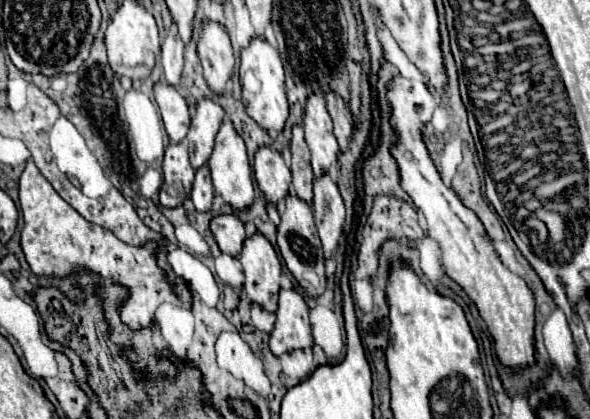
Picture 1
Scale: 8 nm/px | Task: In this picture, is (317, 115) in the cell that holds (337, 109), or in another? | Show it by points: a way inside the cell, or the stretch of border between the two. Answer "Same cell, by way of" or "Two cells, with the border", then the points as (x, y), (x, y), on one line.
Two cells, with the border (324, 96), (326, 108), (328, 109), (328, 114), (330, 115), (330, 118), (333, 122), (333, 133), (334, 136), (336, 136), (337, 138), (341, 151)

